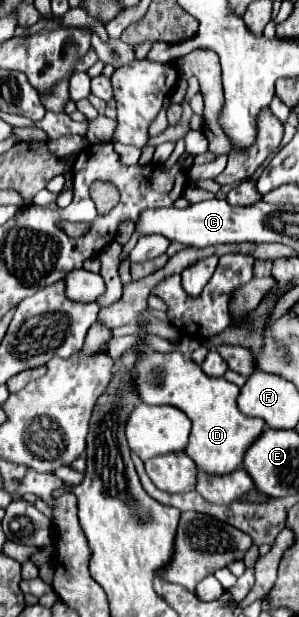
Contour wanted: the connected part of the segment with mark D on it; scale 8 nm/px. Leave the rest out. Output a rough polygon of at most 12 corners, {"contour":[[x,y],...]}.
{"contour":[[151,352],[131,380],[149,406],[193,428],[187,456],[211,474],[241,468],[265,422],[239,388],[181,352]]}

